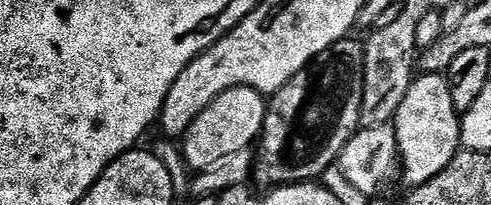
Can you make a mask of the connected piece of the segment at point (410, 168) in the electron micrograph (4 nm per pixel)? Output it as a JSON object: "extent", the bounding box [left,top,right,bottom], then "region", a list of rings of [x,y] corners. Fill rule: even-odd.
{"extent":[394,73,461,188],"region":[[[424,73],[413,78],[406,101],[402,101],[394,120],[396,143],[400,146],[399,162],[409,188],[421,187],[451,165],[452,159],[461,150],[461,118],[461,112],[454,105],[452,84],[443,74]]]}

